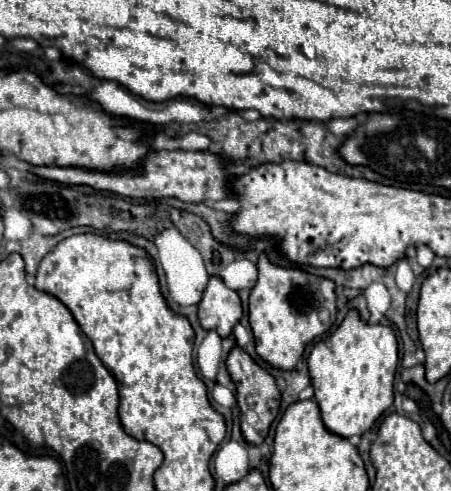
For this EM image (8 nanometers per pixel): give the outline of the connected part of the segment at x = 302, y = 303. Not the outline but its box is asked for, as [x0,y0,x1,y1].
[248,255,336,371]

